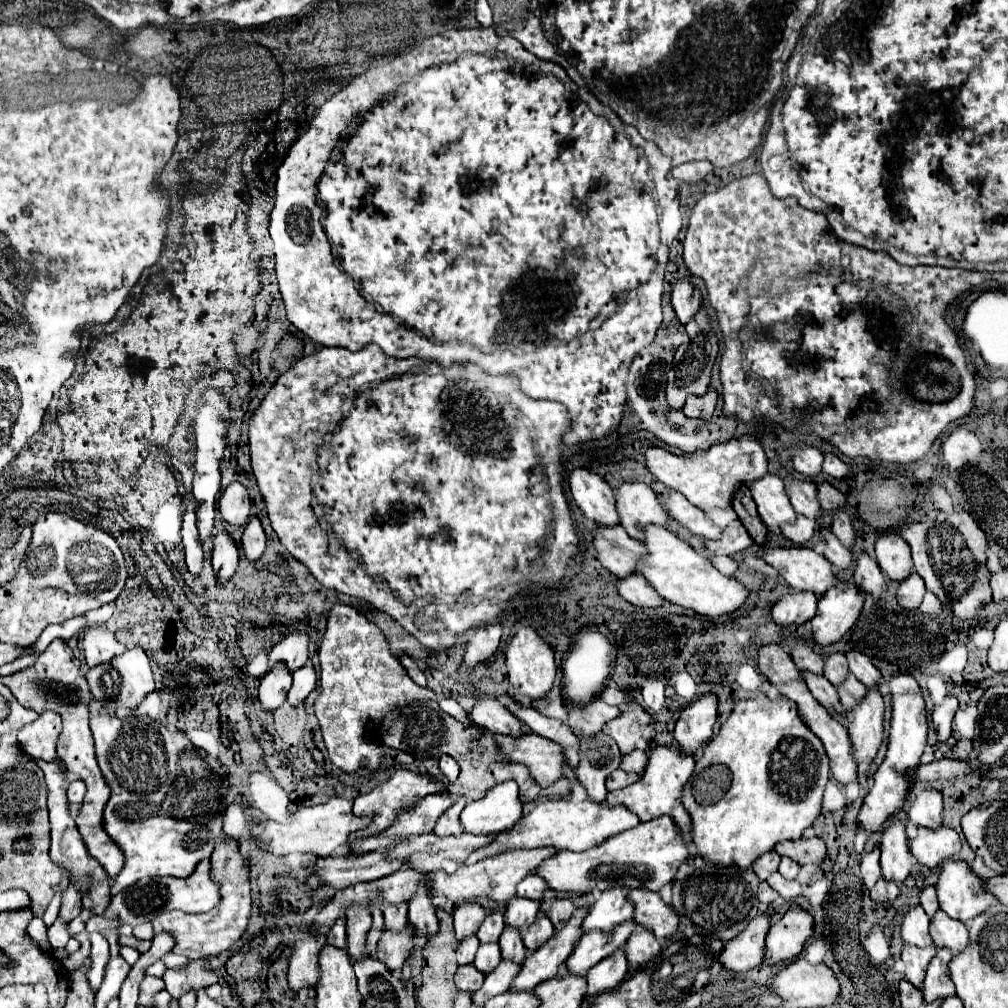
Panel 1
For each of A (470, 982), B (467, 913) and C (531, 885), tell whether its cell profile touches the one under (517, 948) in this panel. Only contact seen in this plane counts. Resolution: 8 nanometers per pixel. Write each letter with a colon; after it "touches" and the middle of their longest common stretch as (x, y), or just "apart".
A: apart
B: apart
C: apart

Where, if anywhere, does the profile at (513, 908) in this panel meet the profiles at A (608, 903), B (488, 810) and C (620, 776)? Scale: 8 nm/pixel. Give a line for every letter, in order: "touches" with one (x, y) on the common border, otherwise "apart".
A: apart
B: apart
C: apart

